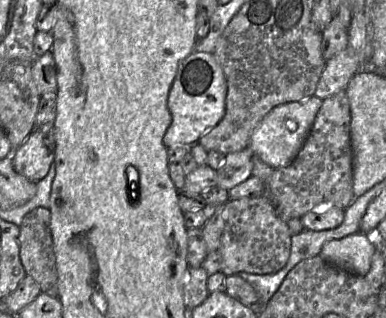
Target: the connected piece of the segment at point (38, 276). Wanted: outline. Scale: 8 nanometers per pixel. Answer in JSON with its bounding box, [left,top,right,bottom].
[19,207,57,297]

